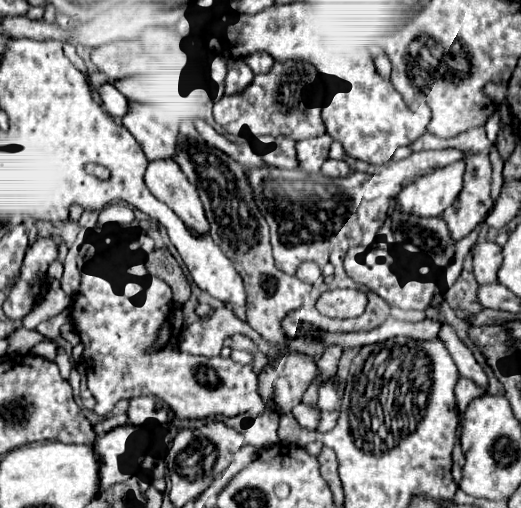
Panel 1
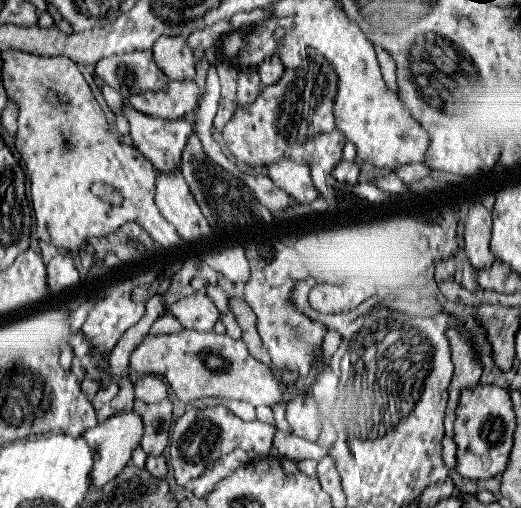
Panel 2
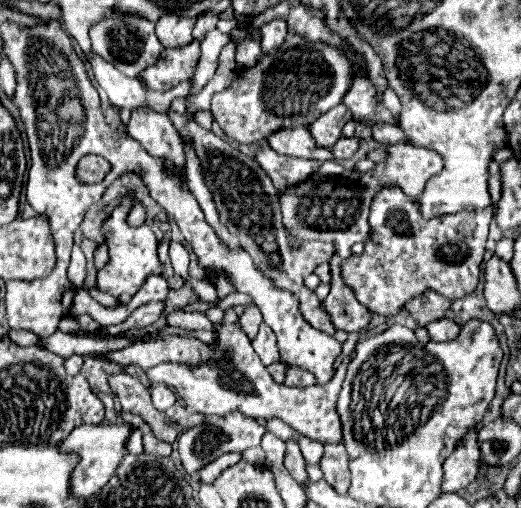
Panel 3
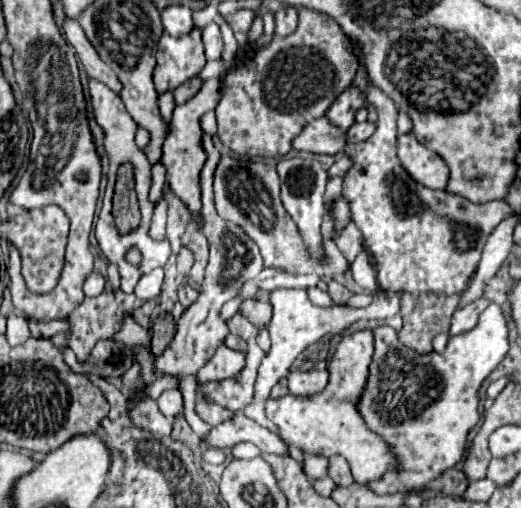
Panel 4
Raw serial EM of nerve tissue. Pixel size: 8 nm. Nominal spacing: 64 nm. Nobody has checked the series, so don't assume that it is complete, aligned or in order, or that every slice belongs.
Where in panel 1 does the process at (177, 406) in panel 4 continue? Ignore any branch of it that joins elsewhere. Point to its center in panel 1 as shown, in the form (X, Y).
(144, 411)

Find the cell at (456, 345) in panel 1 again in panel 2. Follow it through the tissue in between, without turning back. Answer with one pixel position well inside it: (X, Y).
(468, 371)

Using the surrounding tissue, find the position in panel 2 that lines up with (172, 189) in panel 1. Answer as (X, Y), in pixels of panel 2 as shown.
(186, 221)

